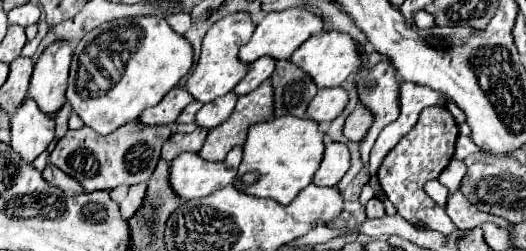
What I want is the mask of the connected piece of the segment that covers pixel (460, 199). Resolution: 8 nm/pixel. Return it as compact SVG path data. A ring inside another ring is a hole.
M458 189L456 193L448 195L448 201L444 205L446 215L452 219L452 223L458 229L472 229L472 227L480 227L484 221L496 221L498 225L504 225L506 229L510 227L508 221L500 221L500 217L492 217L490 213L484 213L480 209L476 209Z

